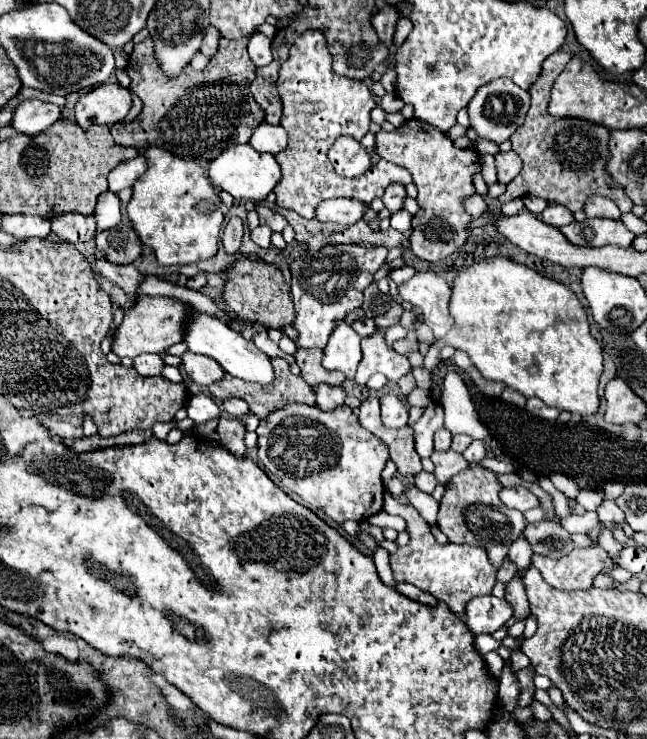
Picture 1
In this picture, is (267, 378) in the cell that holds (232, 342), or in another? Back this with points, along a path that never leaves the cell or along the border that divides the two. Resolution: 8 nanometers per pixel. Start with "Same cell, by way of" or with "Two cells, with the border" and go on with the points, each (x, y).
Same cell, by way of (250, 359)

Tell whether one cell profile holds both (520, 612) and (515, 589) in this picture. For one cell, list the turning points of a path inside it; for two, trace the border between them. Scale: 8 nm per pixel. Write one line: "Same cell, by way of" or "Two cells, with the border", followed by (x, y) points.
Same cell, by way of (520, 601)

